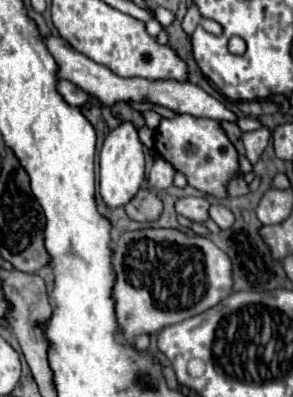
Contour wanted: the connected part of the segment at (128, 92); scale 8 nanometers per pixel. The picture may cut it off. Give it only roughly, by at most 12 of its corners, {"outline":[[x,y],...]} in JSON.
{"outline":[[47,37],[59,79],[111,107],[141,101],[235,121],[215,97],[187,81],[119,77],[75,51]]}

